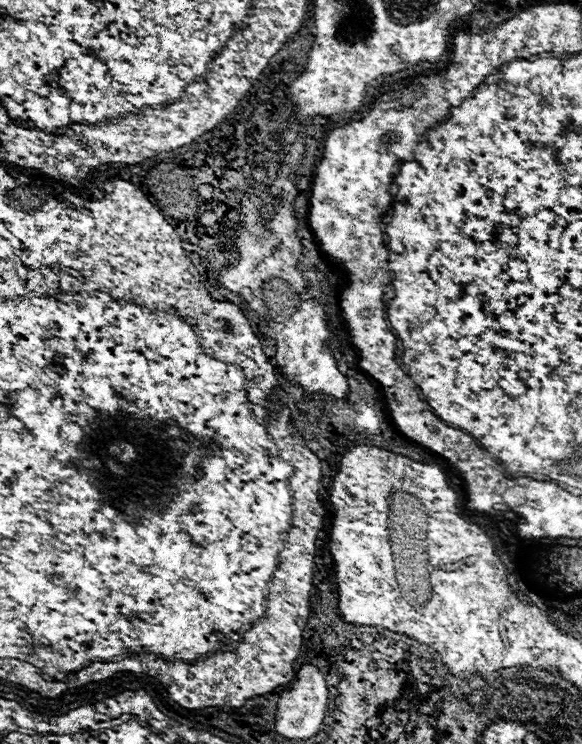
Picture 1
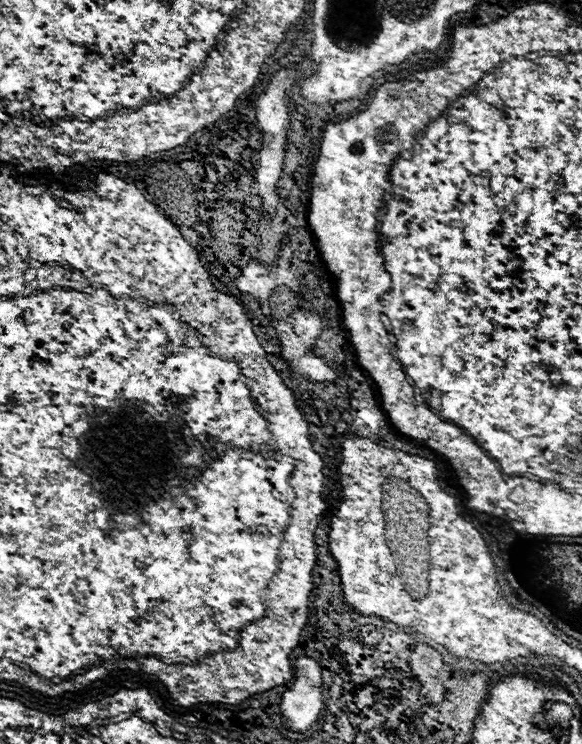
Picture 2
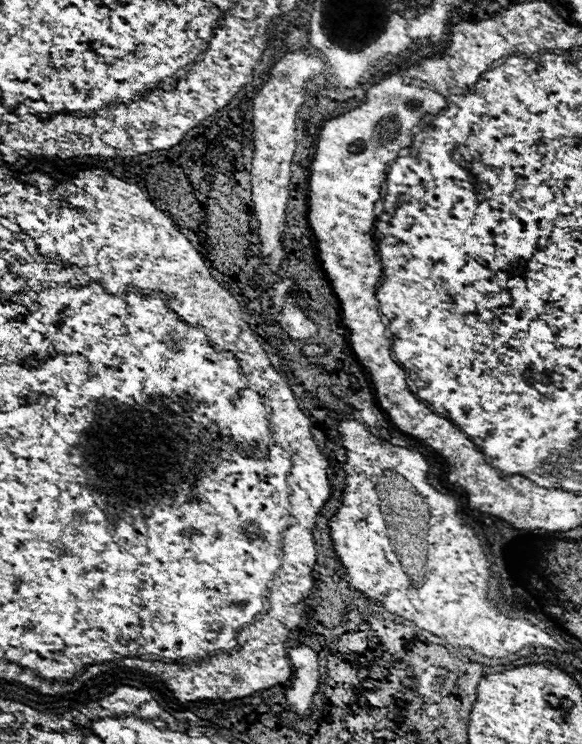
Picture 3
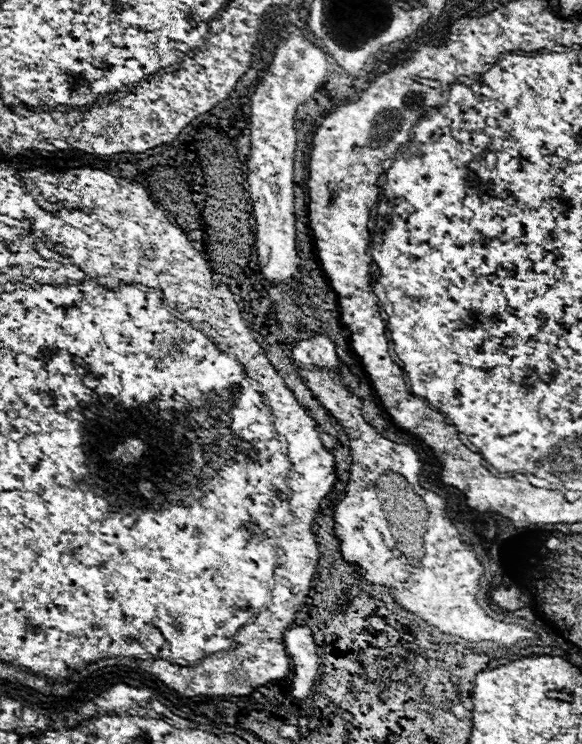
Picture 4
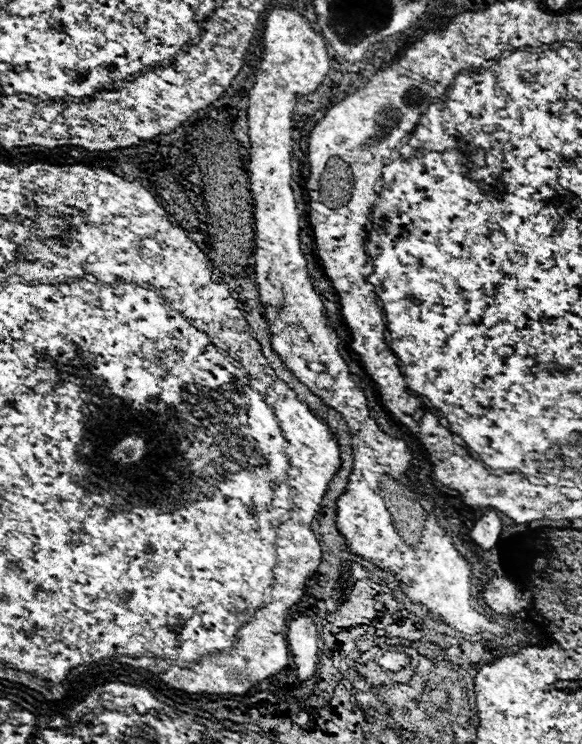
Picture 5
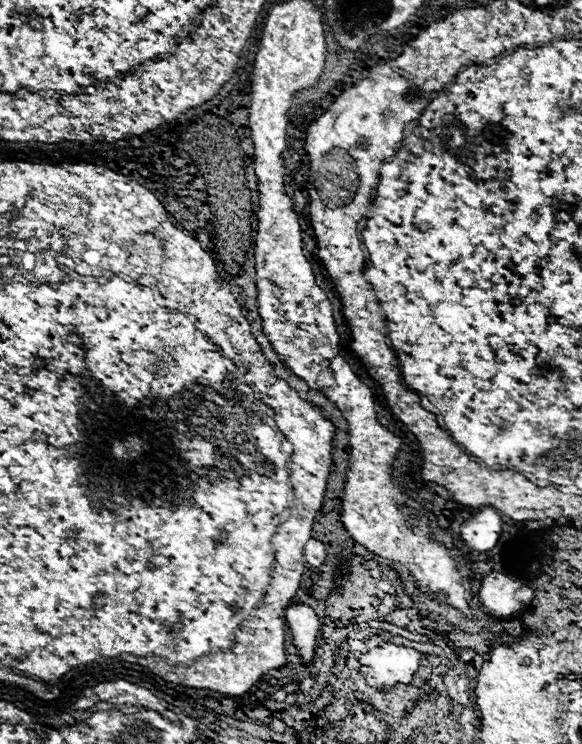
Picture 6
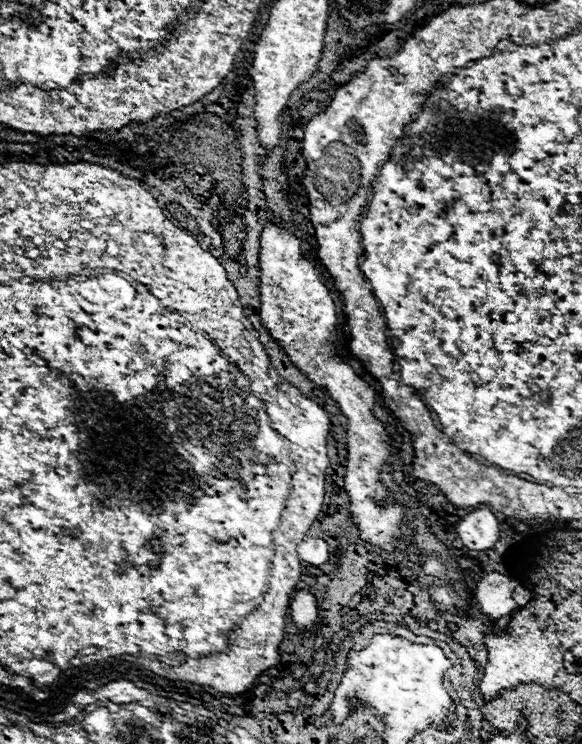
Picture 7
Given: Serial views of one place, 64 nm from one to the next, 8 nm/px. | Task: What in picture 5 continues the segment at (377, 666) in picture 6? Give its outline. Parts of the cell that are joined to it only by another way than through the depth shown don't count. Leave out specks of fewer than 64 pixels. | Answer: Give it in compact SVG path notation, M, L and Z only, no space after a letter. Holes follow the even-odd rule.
M384 650L380 656L376 656L376 662L384 668L384 670L400 670L402 666L408 664L408 658L404 654L398 654L394 650Z

